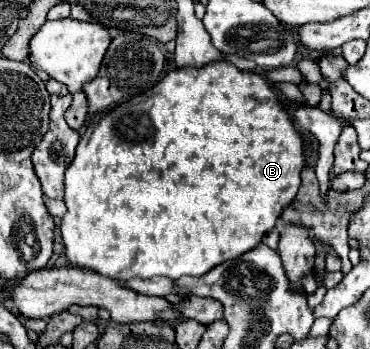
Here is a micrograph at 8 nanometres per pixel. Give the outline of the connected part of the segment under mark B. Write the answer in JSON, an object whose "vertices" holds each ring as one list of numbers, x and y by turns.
{"vertices":[[217,62,205,64,203,68,177,68,165,74,165,78,153,86,145,96,133,98,123,102,107,112,97,122,87,120,87,132,81,136,77,146,77,154,71,166,65,172,65,204,67,212,61,218,61,236,67,250,67,260,71,266,79,266,85,270,93,270,101,276,127,282,133,278,153,278,153,276,167,276,167,278,181,278,181,276,203,276,211,268,235,260,245,250,255,248,263,234,271,232,281,210,295,198,299,184,301,184,301,168,305,162,303,154,303,138,299,130,289,120,275,88,255,72,243,72,235,68,231,62]]}

